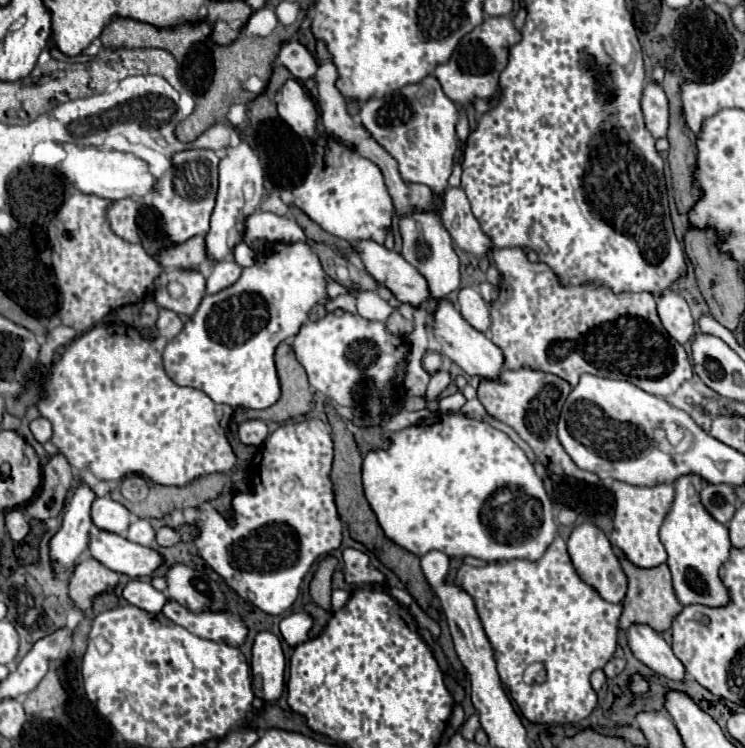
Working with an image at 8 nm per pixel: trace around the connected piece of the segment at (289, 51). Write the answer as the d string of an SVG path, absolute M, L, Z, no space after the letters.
M297 39L283 43L283 47L279 51L279 61L291 71L291 75L295 79L299 79L299 81L315 79L317 63L315 63L313 55Z

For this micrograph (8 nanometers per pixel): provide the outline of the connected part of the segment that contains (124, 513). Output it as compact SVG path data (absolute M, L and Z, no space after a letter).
M97 497L91 507L91 519L95 527L121 535L131 523L131 513L111 497Z

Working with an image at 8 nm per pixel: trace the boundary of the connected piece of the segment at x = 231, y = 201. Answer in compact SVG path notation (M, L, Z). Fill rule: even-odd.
M241 141L237 147L227 147L225 157L219 161L219 191L217 191L217 205L211 215L211 229L205 237L209 259L225 259L233 253L233 247L241 243L243 233L243 221L247 215L255 213L259 209L259 203L263 199L263 167L253 151L253 147L247 141Z

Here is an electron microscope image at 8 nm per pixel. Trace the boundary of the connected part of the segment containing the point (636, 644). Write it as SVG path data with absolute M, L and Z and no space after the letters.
M631 625L627 629L627 641L633 655L659 675L681 681L685 677L683 663L673 655L665 639L649 625Z

